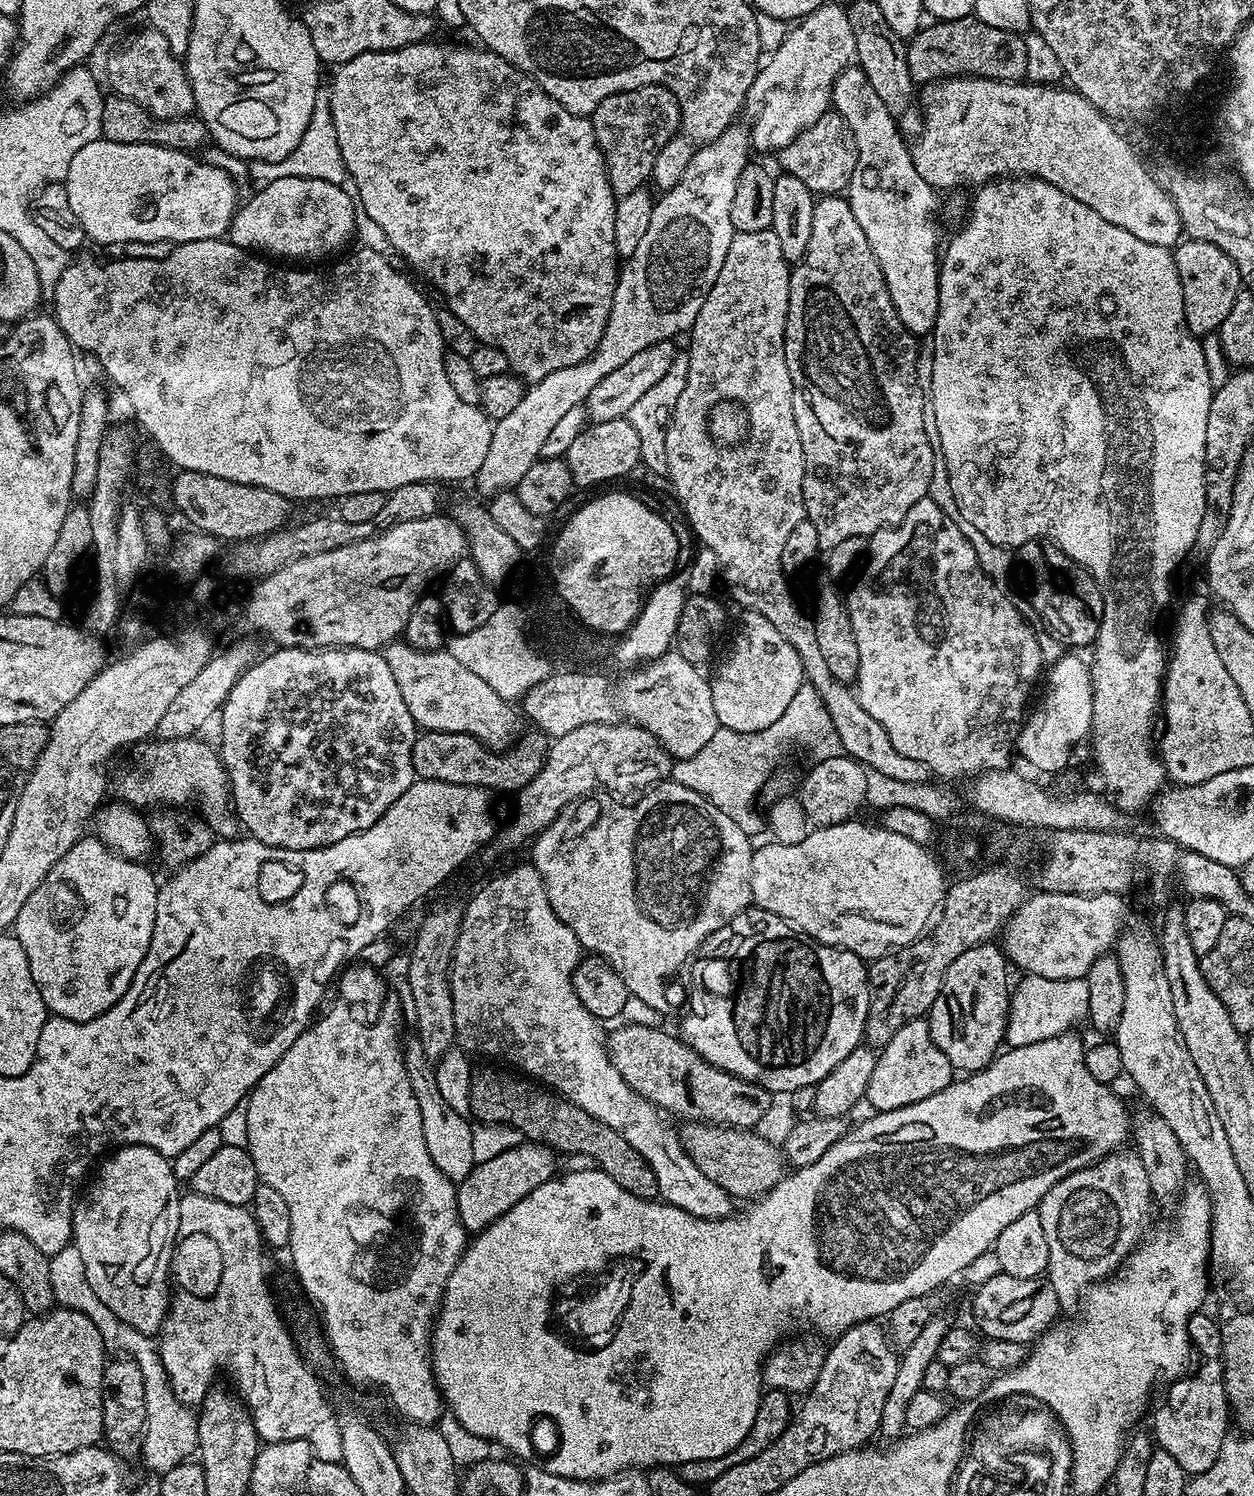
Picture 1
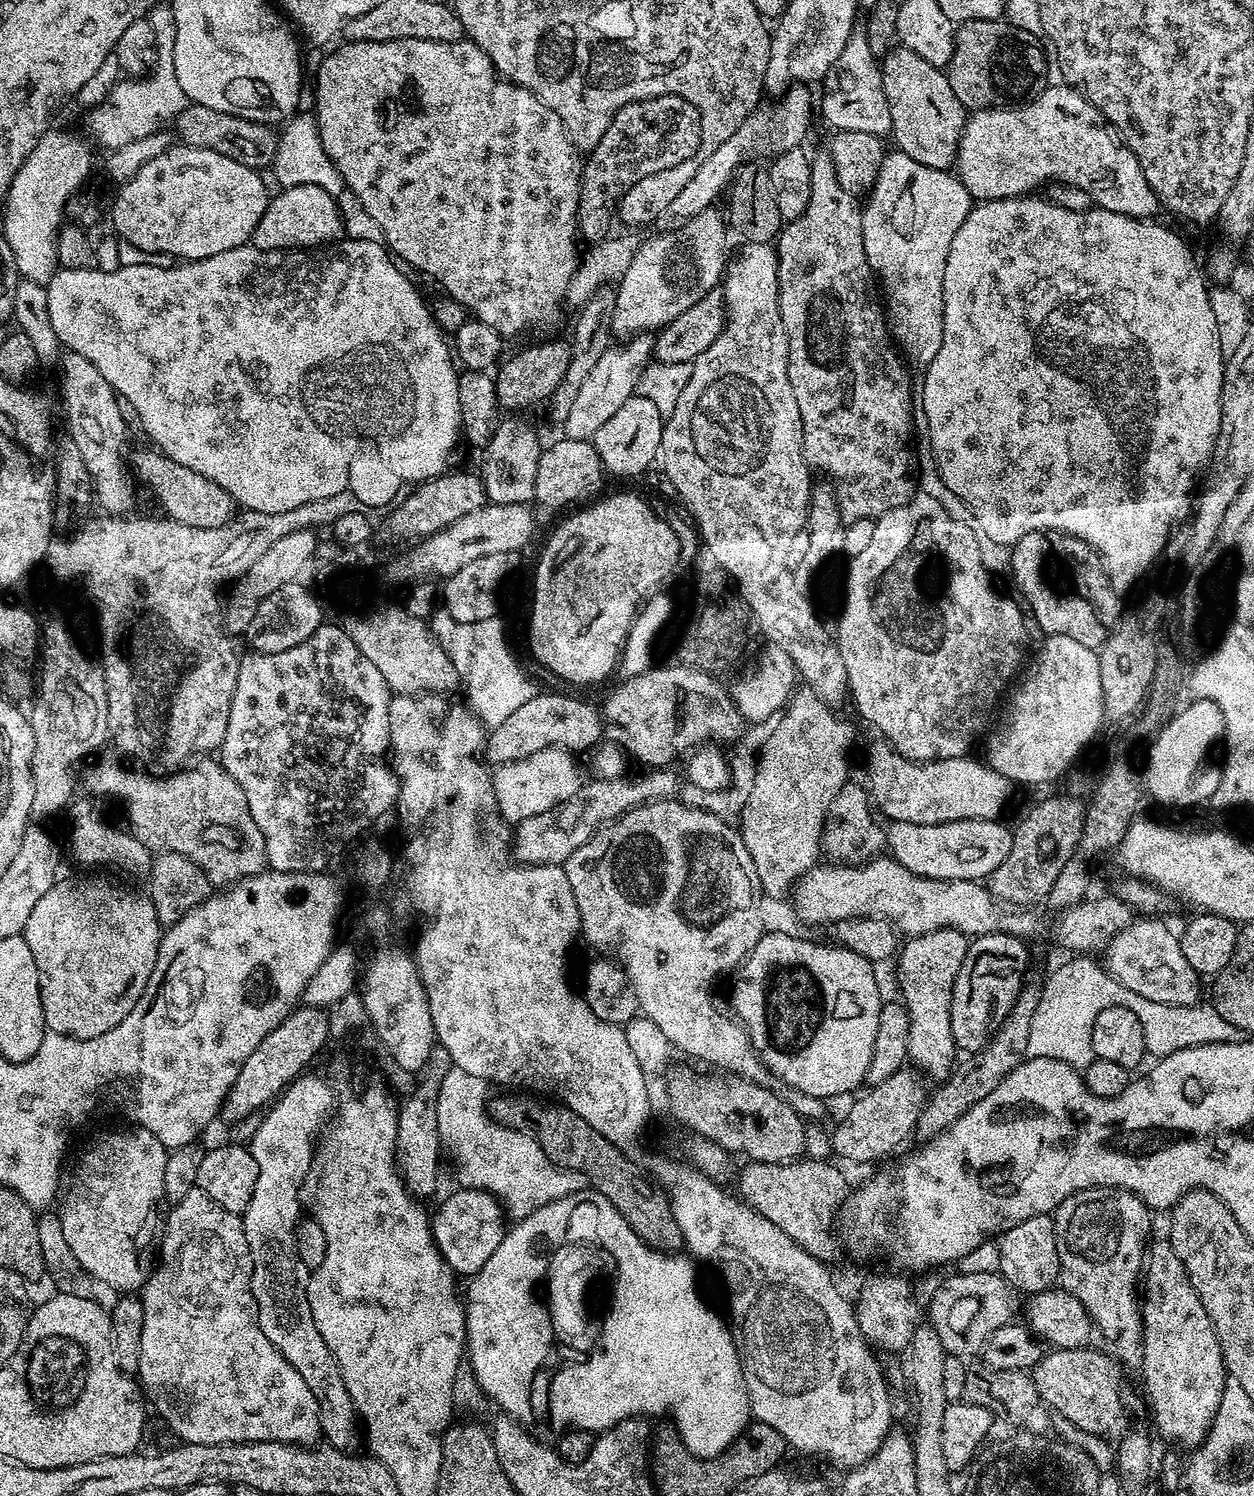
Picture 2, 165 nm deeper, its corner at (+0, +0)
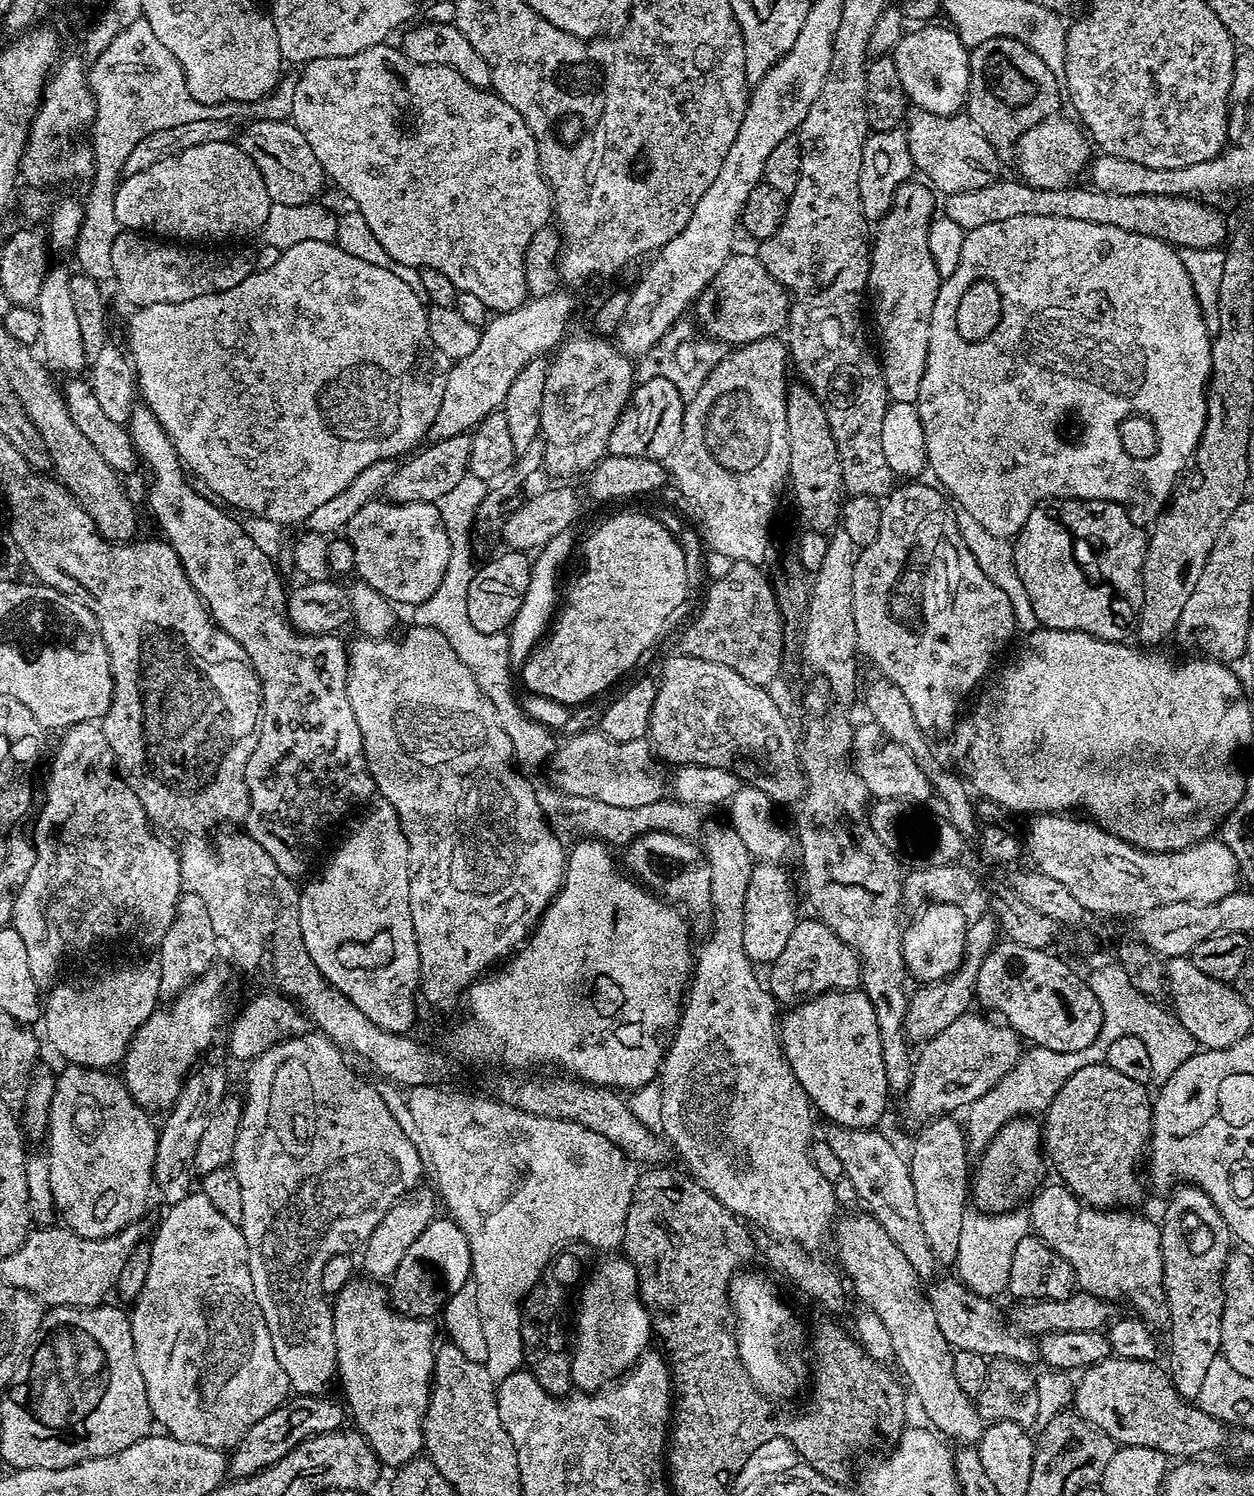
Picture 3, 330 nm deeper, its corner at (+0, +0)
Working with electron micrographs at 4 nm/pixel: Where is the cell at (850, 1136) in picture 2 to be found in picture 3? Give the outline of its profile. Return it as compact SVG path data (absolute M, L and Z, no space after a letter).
M969 1010L954 1018L954 1022L950 1022L942 1034L921 1047L924 1049L920 1056L918 1052L912 1065L910 1086L902 1096L904 1112L910 1119L927 1122L935 1120L937 1116L956 1114L959 1108L967 1109L1020 1060L1022 1037L1007 1024L984 1014L975 1016L974 1013Z

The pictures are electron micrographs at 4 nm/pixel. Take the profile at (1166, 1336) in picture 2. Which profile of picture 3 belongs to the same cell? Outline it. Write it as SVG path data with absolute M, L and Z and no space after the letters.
M1055 1183L1045 1188L1043 1185L1031 1197L1026 1215L1034 1235L1074 1270L1079 1291L1109 1302L1124 1299L1133 1308L1131 1311L1149 1325L1167 1321L1161 1225L1155 1219L1139 1216L1136 1210L1090 1208L1063 1183Z

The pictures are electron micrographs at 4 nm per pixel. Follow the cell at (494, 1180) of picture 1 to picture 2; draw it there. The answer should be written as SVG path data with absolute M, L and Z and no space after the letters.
M463 1186L457 1189L441 1202L440 1209L431 1217L432 1237L453 1273L460 1278L471 1278L486 1266L490 1254L498 1250L506 1231L506 1213L491 1192Z

